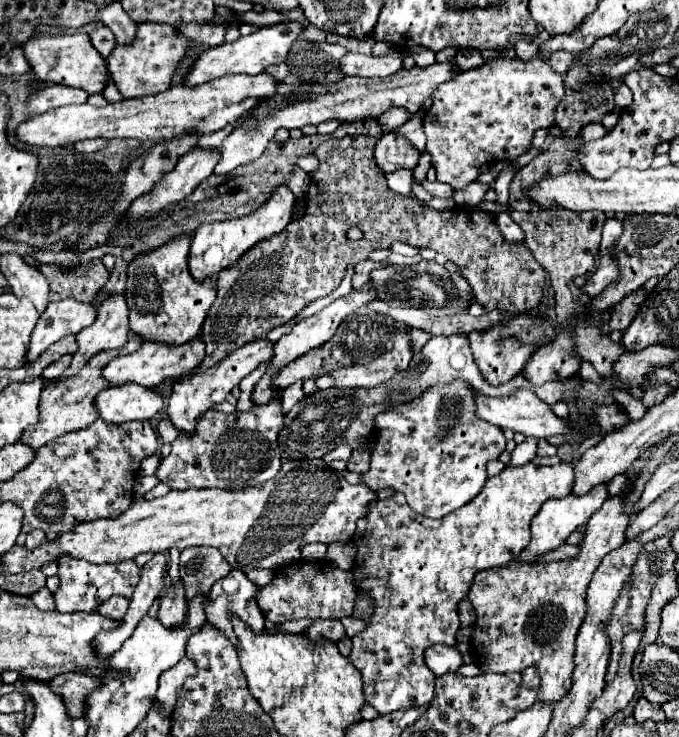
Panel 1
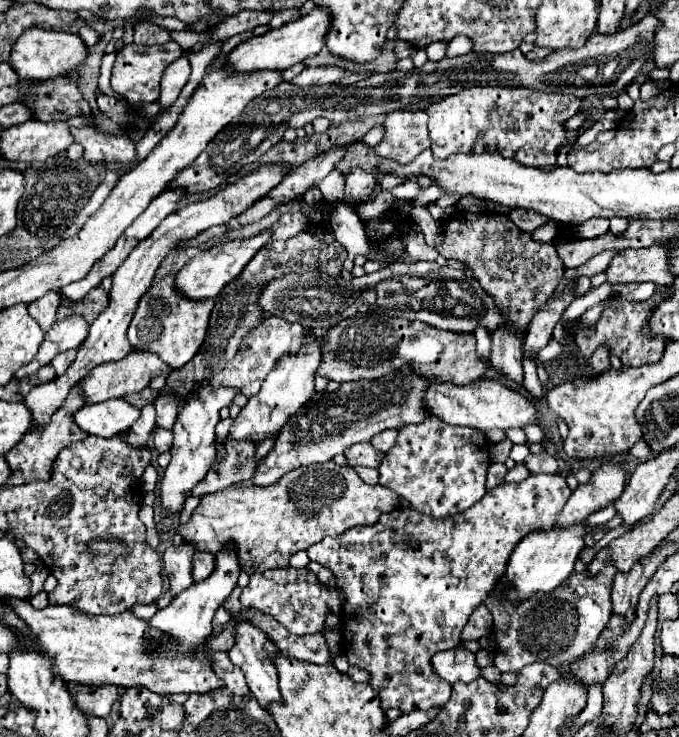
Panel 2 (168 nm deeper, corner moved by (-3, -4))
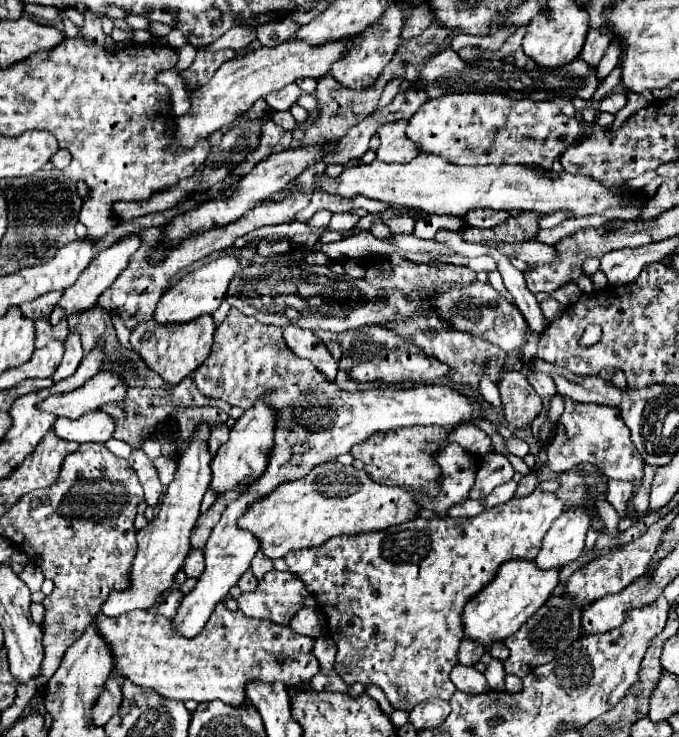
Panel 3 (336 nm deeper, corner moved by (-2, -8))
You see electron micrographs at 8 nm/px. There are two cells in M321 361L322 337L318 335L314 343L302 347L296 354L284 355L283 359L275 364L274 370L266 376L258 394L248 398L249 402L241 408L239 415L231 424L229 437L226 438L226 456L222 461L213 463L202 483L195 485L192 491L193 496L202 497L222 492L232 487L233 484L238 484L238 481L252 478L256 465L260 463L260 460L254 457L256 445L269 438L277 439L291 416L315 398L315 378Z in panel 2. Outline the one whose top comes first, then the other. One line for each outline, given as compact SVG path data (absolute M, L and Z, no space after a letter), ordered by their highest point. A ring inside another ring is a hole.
M318 335L314 343L302 347L296 354L284 355L269 372L258 394L248 398L229 428L229 437L233 442L253 443L259 445L269 438L277 439L288 424L291 416L315 398L316 372L322 361L322 337Z
M227 437L226 441L226 456L222 461L213 463L210 472L202 480L202 483L195 485L194 491L192 491L193 496L202 497L207 494L222 492L222 490L232 487L233 484L238 484L238 481L252 478L256 465L260 463L260 460L254 457L256 445L253 443L233 442L231 437Z

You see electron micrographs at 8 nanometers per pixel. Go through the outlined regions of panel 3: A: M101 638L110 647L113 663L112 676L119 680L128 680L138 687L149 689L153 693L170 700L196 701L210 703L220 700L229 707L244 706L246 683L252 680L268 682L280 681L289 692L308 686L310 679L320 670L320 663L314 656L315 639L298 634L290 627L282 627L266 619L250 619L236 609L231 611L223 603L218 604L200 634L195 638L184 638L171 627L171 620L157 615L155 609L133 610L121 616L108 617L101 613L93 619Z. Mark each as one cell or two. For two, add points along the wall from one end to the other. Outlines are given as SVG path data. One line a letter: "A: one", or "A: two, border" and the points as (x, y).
A: one

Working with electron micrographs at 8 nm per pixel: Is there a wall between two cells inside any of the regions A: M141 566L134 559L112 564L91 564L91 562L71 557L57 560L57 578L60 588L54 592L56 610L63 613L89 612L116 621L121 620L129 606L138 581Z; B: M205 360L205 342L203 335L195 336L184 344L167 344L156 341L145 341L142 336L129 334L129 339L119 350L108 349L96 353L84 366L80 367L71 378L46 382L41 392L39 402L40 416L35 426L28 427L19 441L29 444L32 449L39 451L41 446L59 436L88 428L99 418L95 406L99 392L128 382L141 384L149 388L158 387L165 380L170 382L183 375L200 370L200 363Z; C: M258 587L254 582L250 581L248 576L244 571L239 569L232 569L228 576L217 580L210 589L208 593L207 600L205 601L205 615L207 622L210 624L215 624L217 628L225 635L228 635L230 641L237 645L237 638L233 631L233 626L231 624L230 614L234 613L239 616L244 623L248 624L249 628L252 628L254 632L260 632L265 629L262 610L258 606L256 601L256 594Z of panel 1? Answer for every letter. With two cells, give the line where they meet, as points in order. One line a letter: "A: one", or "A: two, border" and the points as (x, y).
A: two, border (128, 599), (119, 594), (110, 595), (94, 611)
B: two, border (145, 341), (134, 351), (114, 357), (103, 368), (102, 375), (111, 384)
C: one

